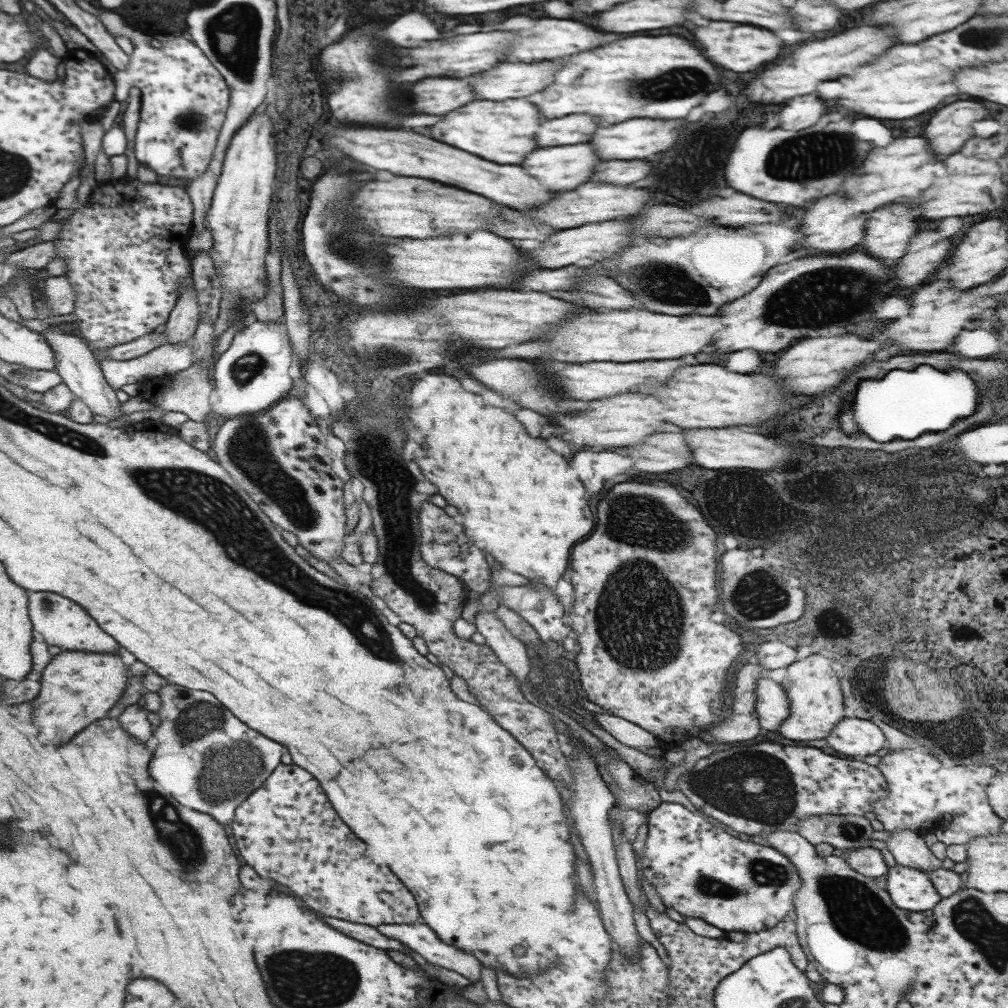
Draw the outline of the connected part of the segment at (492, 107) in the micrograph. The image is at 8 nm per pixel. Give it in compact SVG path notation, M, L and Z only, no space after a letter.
M526 98L518 100L476 100L466 104L460 110L448 112L434 126L428 126L428 134L434 140L442 140L444 144L454 144L454 148L462 148L466 152L474 152L476 156L486 156L486 160L494 160L496 164L520 164L522 158L536 148L534 134L540 126L540 116L536 106L532 106Z

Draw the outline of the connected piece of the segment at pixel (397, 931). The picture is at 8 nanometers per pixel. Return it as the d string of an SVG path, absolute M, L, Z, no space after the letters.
M426 923L380 924L376 930L404 943L436 967L450 969L471 982L480 980L483 965L476 956L472 952L442 942Z

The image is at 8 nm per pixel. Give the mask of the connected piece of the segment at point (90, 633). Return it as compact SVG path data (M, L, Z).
M32 592L30 596L30 614L34 616L36 630L44 634L44 638L54 644L62 646L66 650L82 650L82 652L114 652L120 654L120 644L114 636L102 630L102 626L88 614L84 606L78 602L60 596L56 592Z

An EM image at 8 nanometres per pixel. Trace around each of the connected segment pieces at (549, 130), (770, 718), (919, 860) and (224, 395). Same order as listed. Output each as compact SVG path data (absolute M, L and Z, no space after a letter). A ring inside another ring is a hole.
M564 116L546 120L546 124L542 124L542 136L538 136L538 146L582 144L590 140L594 128L598 128L598 122L590 116Z
M758 679L756 689L756 712L761 728L776 732L790 716L789 698L784 686L769 679Z
M902 829L888 831L887 849L894 855L897 864L928 872L942 867L942 862L929 851L920 831Z
M287 318L282 322L257 321L245 331L237 333L226 353L218 356L212 377L215 379L216 398L212 402L214 413L222 416L256 414L291 396L294 378L290 374L294 364L293 337Z

